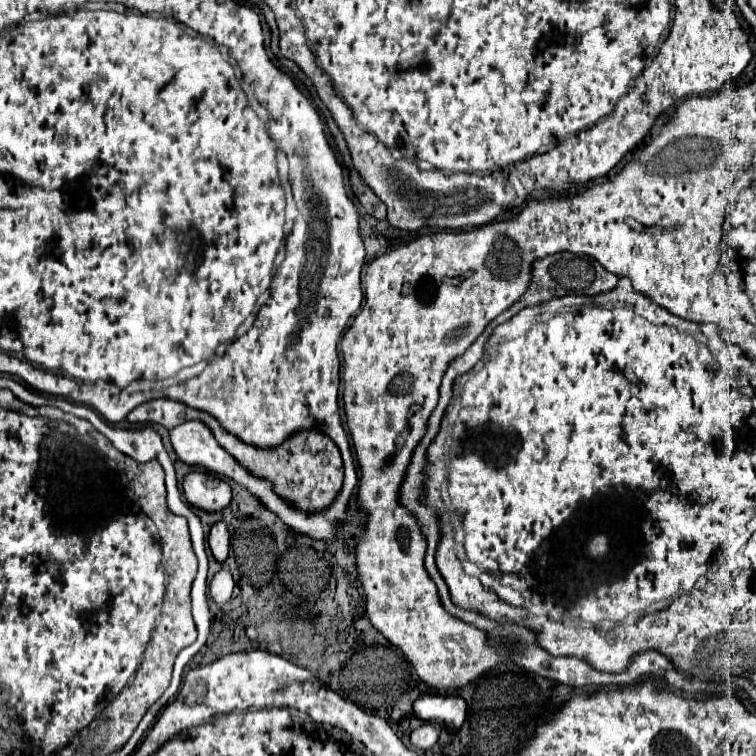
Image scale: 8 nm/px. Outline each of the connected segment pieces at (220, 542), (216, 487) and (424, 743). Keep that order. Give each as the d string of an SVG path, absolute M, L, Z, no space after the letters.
M217 522L211 528L207 542L209 542L209 548L211 548L215 560L223 562L227 558L227 554L229 554L229 532L227 532L225 522Z
M191 472L183 482L185 500L205 512L221 512L231 504L231 488L225 480L207 474L207 472Z
M425 722L421 728L413 730L409 738L411 738L411 744L413 744L415 748L427 750L427 748L435 746L435 742L437 742L437 738L439 738L439 724L435 724L435 722Z

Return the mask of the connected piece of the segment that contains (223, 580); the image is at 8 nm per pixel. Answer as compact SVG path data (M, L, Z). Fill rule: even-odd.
M223 566L223 570L217 572L215 578L213 578L211 584L209 584L209 596L213 598L213 602L225 604L225 602L231 598L233 588L235 588L235 582L233 582L229 570Z

